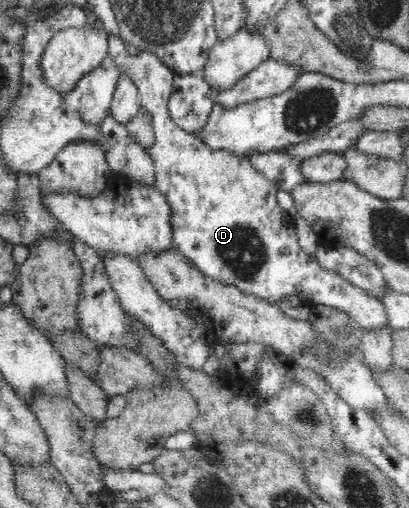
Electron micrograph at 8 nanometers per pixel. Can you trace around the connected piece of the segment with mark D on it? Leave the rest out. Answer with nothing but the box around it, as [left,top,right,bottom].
[108,34,388,332]

